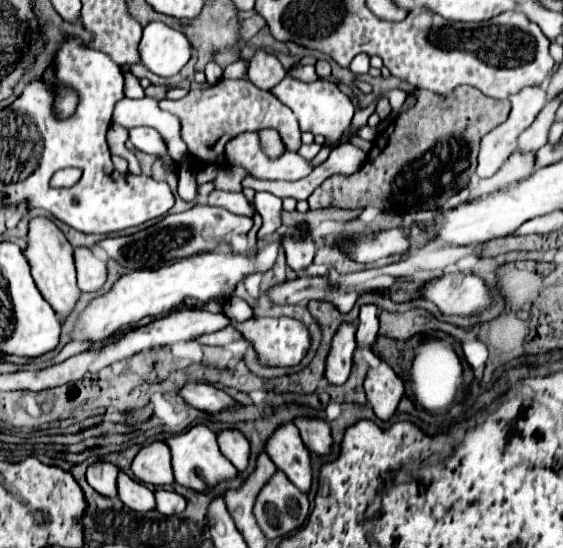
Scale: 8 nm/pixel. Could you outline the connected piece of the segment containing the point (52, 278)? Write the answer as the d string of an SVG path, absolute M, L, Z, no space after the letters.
M37 217L29 223L29 245L25 249L25 257L31 265L35 285L41 291L43 299L55 309L59 319L65 319L69 313L75 311L81 297L75 279L75 259L73 259L71 243L65 239L61 229L53 221L45 217Z

